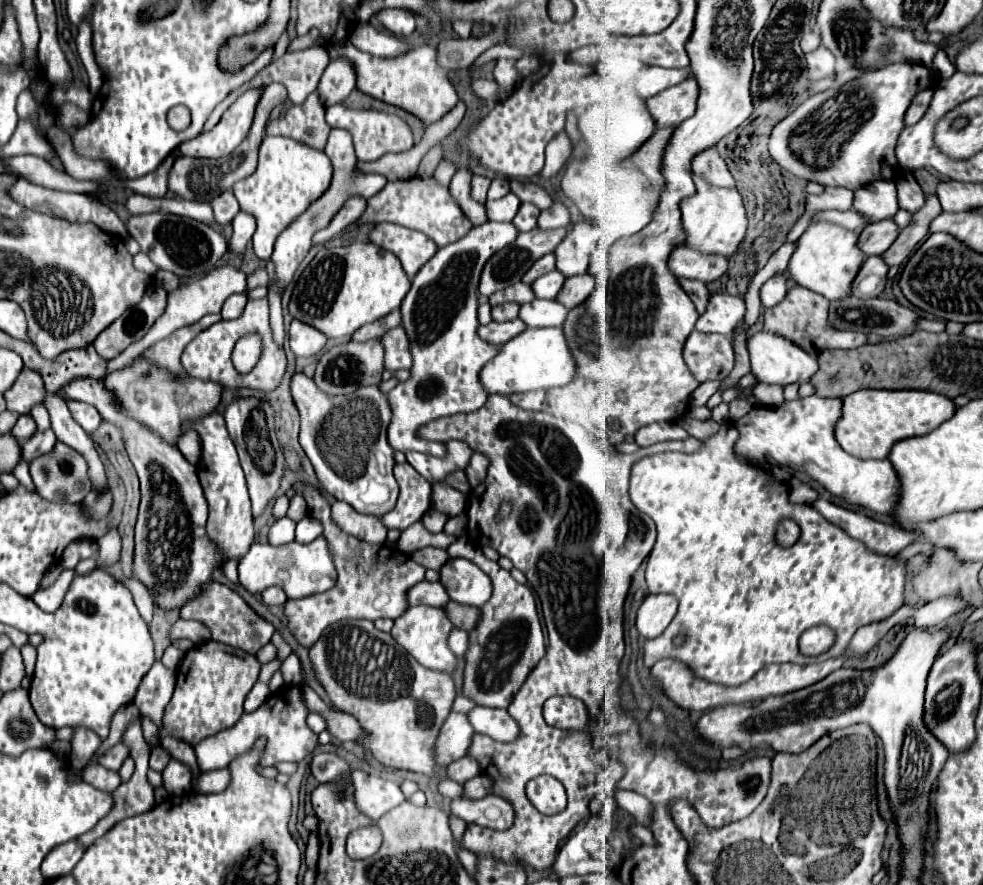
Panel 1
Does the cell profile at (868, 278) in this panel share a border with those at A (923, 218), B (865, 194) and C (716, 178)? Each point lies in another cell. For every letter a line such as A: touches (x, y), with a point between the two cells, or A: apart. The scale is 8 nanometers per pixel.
A: touches (884, 261)
B: apart
C: apart

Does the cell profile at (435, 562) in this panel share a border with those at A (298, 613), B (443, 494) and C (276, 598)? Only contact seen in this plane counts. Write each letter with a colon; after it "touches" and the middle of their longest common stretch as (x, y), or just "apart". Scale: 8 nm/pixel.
A: touches (416, 562)
B: apart
C: apart

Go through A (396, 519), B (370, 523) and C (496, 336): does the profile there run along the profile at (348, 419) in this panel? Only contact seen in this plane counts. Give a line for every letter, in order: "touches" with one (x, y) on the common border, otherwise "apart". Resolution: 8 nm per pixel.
A: touches (398, 492)
B: touches (356, 510)
C: apart

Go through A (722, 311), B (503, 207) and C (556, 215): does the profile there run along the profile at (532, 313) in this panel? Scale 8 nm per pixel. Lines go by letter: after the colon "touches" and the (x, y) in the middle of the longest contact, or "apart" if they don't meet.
A: apart
B: apart
C: apart

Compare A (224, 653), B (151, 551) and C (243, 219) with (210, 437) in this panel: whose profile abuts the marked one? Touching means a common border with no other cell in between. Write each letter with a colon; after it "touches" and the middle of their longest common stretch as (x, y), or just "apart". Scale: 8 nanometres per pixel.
A: apart
B: touches (207, 517)
C: apart

